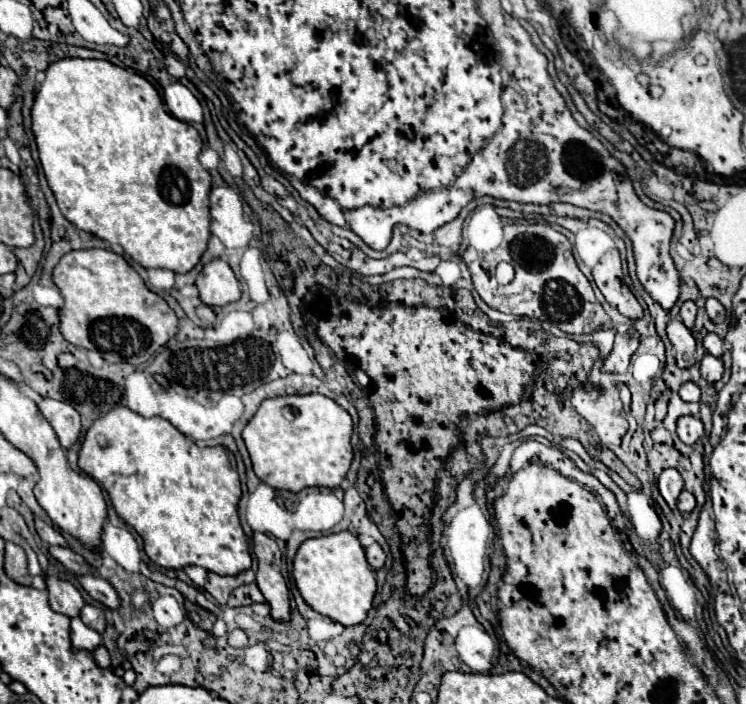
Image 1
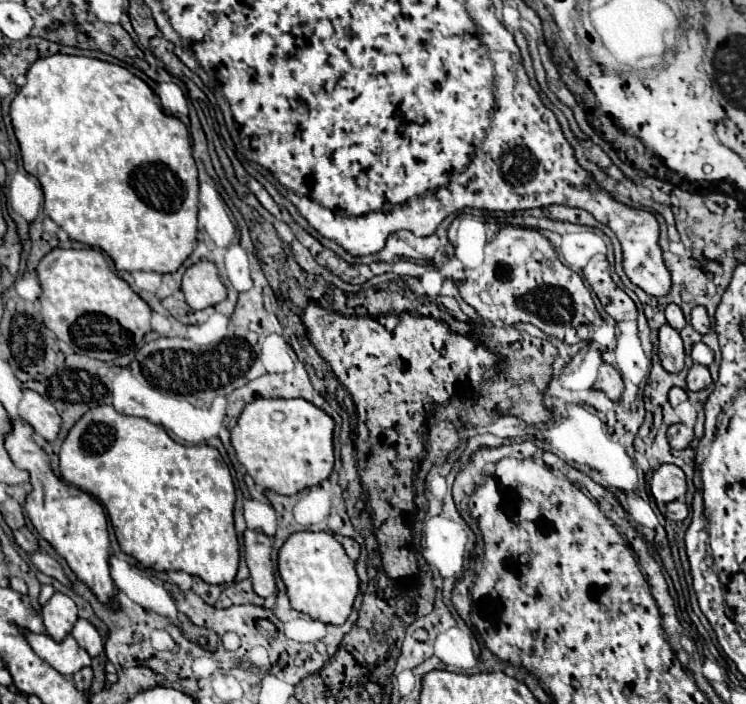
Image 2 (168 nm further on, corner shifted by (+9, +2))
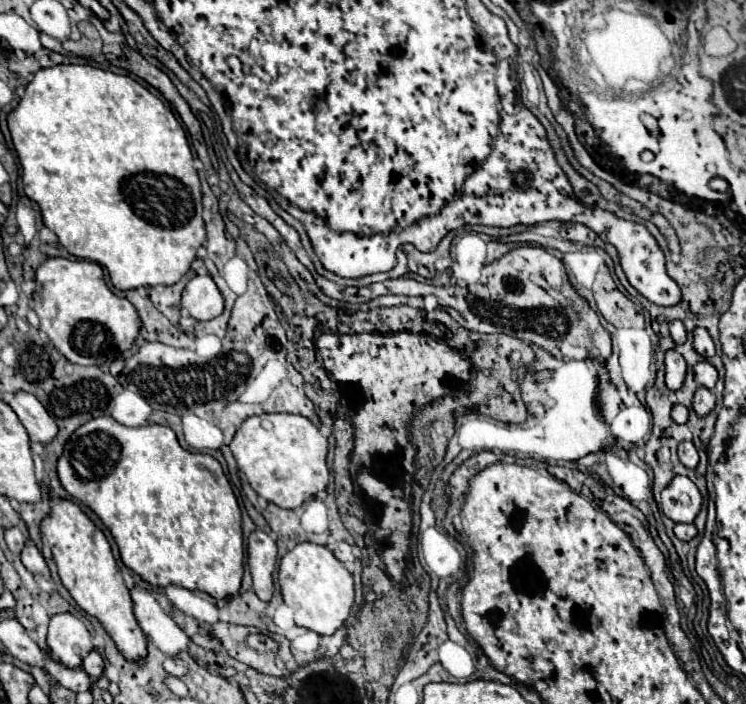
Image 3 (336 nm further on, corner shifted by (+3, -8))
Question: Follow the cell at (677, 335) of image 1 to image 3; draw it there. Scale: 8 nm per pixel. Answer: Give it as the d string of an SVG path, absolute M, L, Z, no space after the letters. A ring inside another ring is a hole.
M669 349L665 353L665 385L671 391L681 389L681 385L685 381L685 371L687 371L687 363L685 363L683 355L679 355L675 349Z

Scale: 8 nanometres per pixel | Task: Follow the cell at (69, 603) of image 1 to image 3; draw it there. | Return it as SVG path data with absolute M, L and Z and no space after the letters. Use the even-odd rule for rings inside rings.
M59 613L51 617L47 645L51 655L67 667L79 667L83 657L93 649L85 623L71 613Z

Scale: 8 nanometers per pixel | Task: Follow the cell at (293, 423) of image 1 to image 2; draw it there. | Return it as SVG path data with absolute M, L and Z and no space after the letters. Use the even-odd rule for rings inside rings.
M255 399L245 405L243 413L237 419L237 425L231 429L231 445L241 465L263 489L271 489L279 495L295 495L305 487L319 485L333 471L333 419L317 409L305 399Z

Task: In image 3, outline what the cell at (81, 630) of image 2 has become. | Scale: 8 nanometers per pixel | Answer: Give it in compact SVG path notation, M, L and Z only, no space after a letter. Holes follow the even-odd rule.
M91 649L89 653L87 653L87 657L83 659L83 667L85 667L85 671L93 677L93 679L97 679L101 673L103 673L103 657L101 657L101 653L97 651L97 649Z

